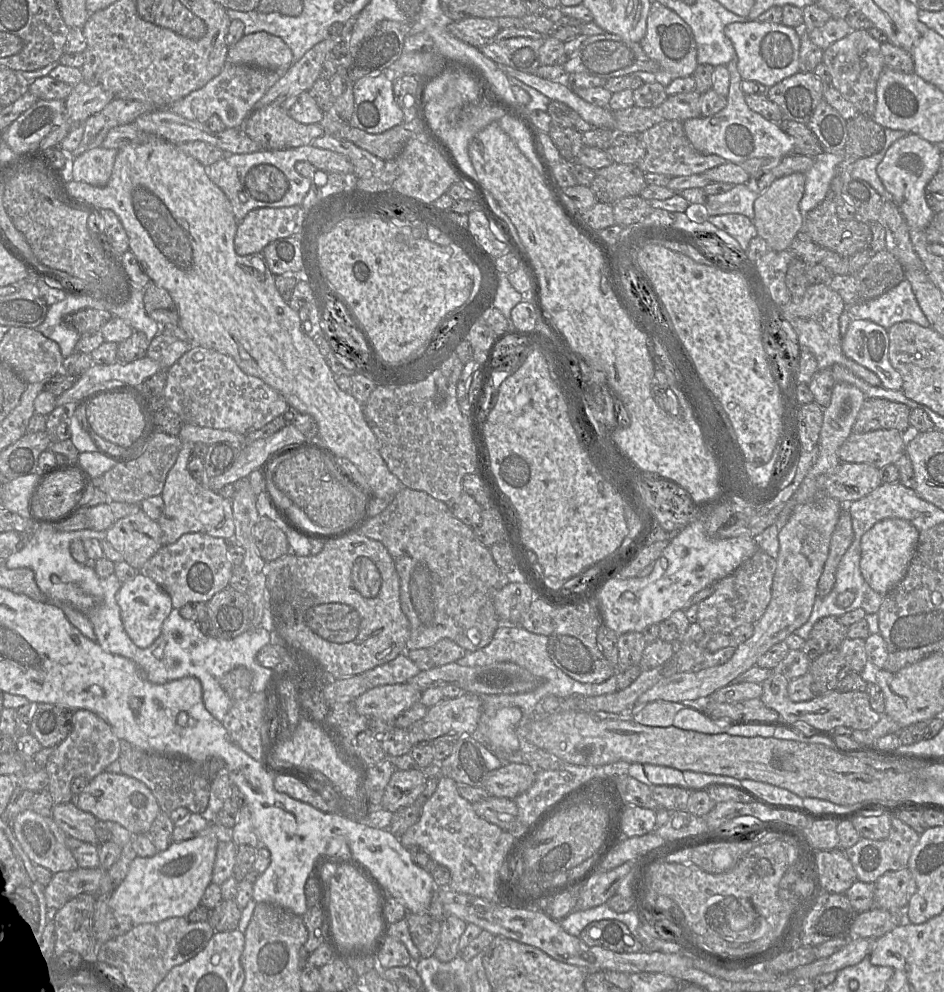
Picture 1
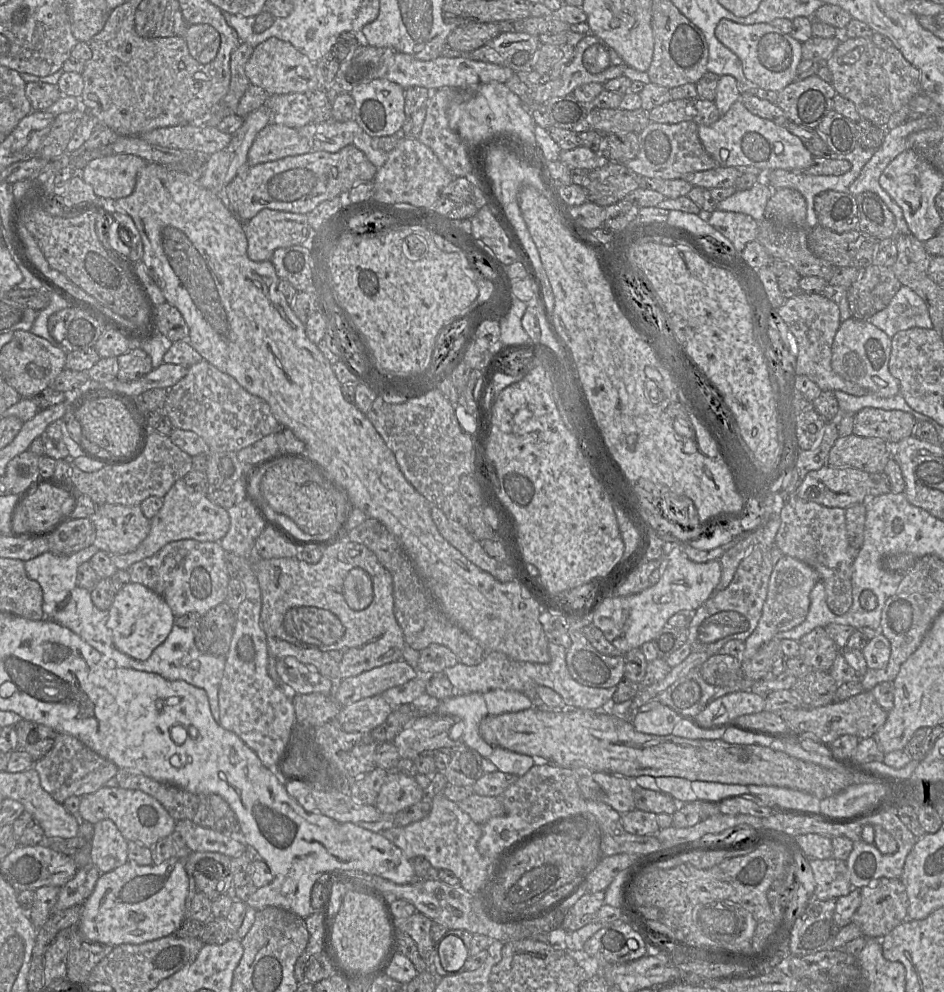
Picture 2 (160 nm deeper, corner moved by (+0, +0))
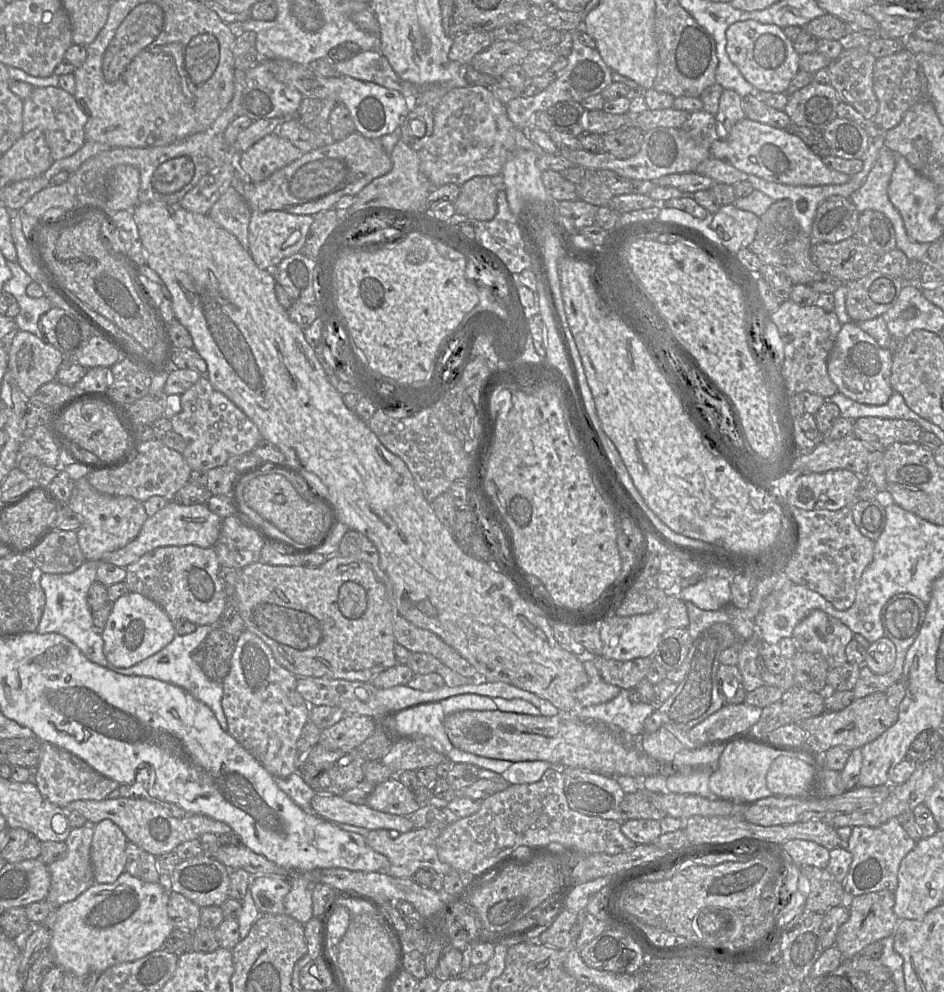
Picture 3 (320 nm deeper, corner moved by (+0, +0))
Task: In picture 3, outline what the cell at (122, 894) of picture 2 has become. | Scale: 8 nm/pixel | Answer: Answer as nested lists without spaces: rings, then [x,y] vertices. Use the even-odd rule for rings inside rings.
[[[124,871],[114,883],[95,883],[73,901],[56,909],[56,921],[50,940],[53,965],[64,973],[70,972],[83,976],[91,972],[103,973],[108,968],[124,962],[132,962],[163,948],[175,929],[168,915],[170,891],[165,879],[149,883]]]

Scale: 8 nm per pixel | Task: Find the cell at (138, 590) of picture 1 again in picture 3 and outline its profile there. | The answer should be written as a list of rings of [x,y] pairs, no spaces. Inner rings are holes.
[[[128,592],[112,603],[112,611],[102,632],[104,654],[109,663],[129,668],[166,647],[175,637],[173,621],[154,601],[135,592]]]

